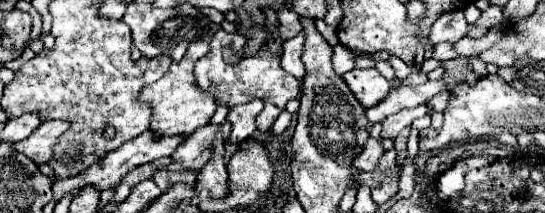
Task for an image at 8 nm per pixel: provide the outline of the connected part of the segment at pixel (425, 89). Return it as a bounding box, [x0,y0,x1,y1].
[367,76,447,124]

